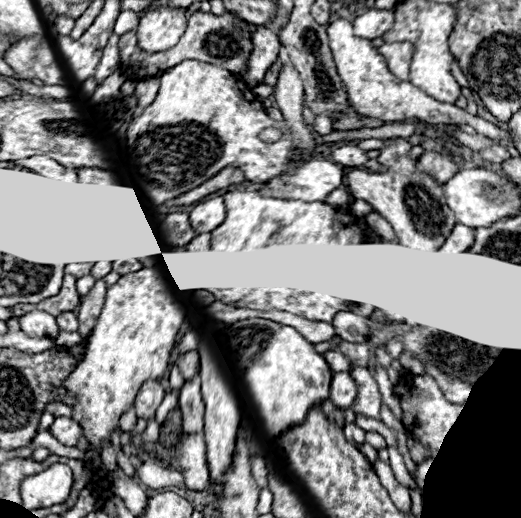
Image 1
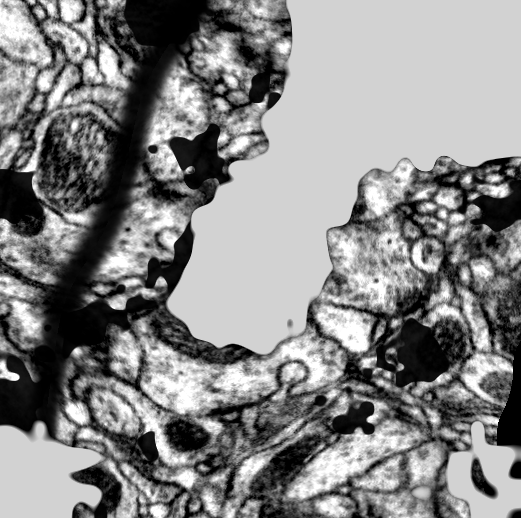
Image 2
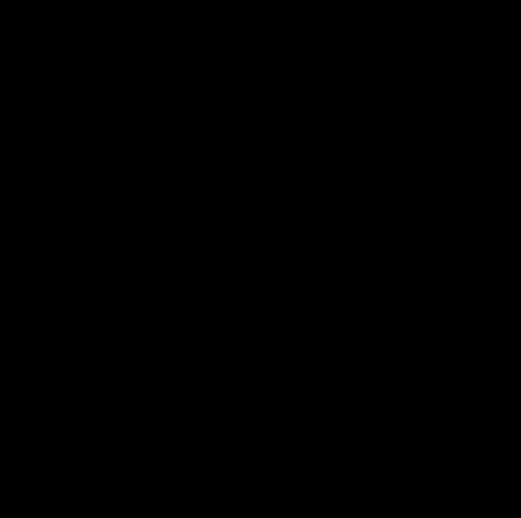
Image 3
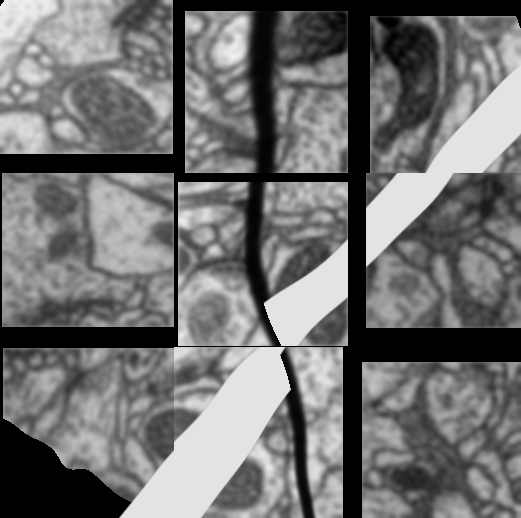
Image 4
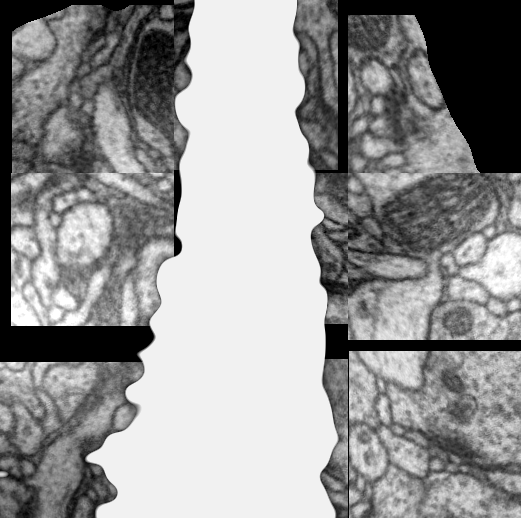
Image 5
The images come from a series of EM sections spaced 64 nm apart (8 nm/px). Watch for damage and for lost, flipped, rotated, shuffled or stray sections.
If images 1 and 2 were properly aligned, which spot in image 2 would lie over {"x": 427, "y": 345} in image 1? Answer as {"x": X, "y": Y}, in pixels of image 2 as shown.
{"x": 486, "y": 290}

